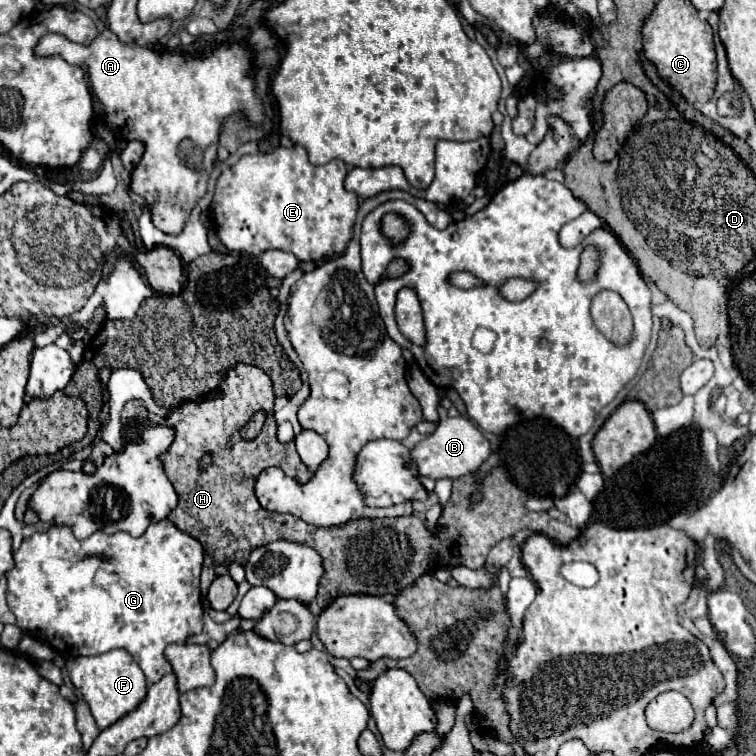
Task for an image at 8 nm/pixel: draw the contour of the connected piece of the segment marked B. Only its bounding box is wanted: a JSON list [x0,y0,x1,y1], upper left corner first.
[411,404,491,480]

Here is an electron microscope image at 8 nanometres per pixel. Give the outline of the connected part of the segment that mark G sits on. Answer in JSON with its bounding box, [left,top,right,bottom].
[7,520,203,680]

